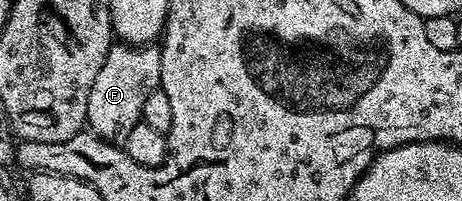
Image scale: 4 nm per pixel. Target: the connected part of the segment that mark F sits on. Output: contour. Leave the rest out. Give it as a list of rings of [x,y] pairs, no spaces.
[[[115,44],[108,56],[104,56],[104,68],[96,75],[96,80],[88,92],[88,112],[86,126],[97,138],[107,144],[125,143],[128,132],[142,121],[144,100],[162,85],[160,76],[161,49],[157,45],[132,46]]]

